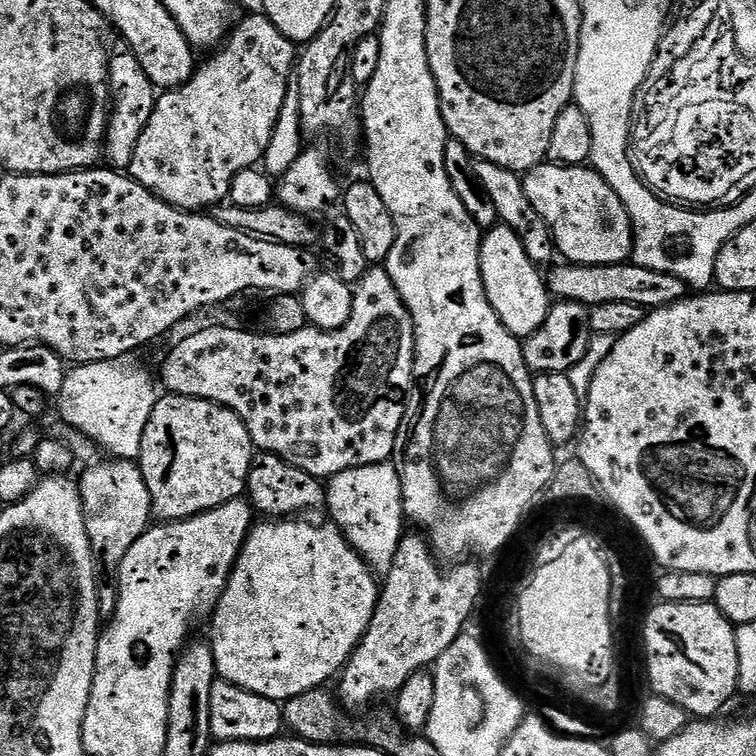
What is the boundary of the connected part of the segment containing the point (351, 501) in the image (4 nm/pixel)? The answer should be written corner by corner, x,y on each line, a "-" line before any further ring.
395,464
358,466
331,477
326,484
326,512
332,515
331,523
339,528
348,545
368,563
373,573
386,574
390,570
400,538
406,532
402,482

